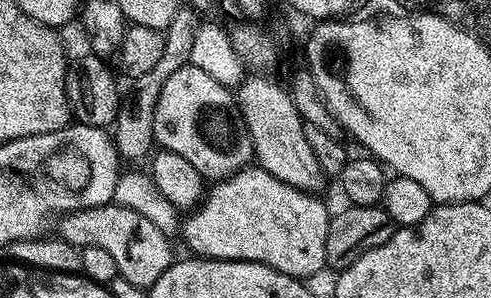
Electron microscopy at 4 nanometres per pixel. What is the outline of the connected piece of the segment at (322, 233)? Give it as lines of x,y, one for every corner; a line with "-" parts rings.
250,165
230,179
220,180
208,188
203,202
184,220
183,236
190,252
211,259
243,259
247,263
266,263
271,269
282,271
285,275
306,277
326,270
327,225
330,208
320,203
316,194
300,191

